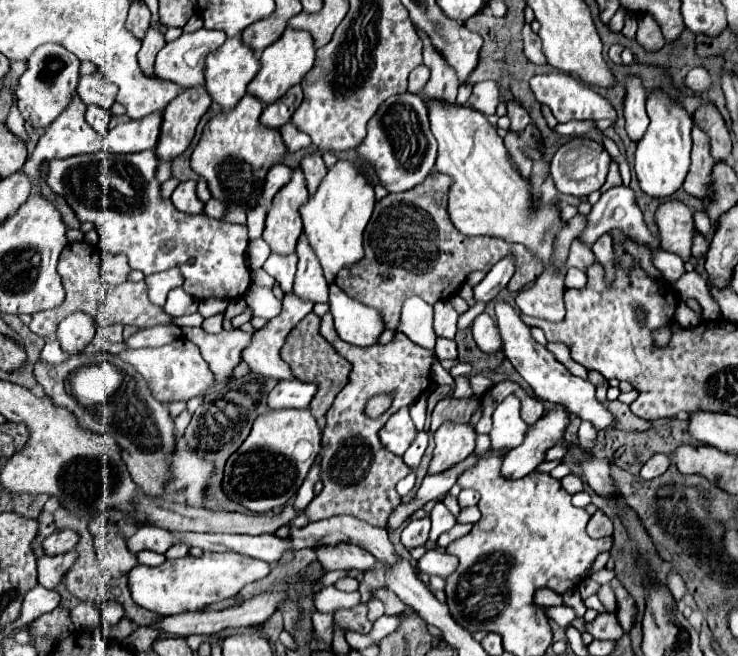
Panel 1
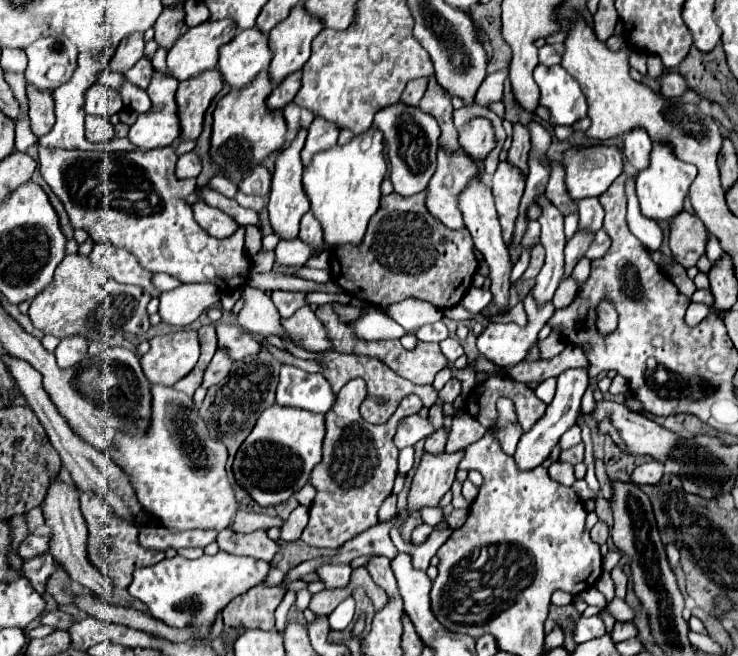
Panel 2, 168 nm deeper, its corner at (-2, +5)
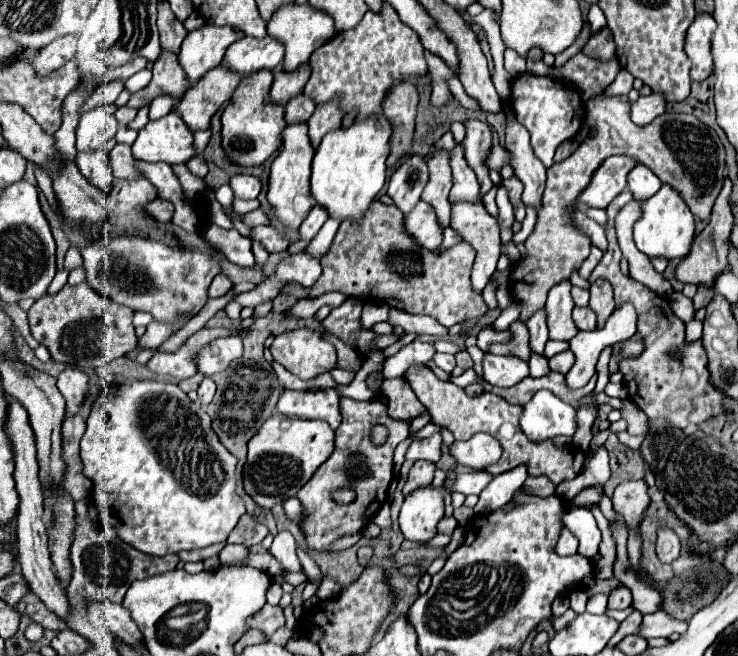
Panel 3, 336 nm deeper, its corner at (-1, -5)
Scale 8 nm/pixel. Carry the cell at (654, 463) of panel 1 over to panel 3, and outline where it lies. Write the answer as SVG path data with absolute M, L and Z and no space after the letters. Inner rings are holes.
M633 480L633 482L621 482L615 488L613 494L613 508L619 512L629 528L629 542L627 542L627 552L629 552L629 562L633 568L639 566L641 558L641 540L639 540L639 524L643 520L643 512L649 506L649 494L647 494L647 484L645 480Z

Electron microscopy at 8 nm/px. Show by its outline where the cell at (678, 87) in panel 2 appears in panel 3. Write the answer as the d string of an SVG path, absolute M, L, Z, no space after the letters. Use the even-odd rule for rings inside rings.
M655 92L649 96L641 96L637 102L631 104L631 120L635 120L635 124L639 126L645 126L653 118L663 114L665 108L667 108L667 100L663 100L663 96Z

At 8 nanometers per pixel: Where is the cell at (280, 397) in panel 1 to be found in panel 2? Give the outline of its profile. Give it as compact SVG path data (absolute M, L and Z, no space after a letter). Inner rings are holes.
M288 364L282 366L276 404L326 414L334 406L334 402L336 394L322 374L308 374Z

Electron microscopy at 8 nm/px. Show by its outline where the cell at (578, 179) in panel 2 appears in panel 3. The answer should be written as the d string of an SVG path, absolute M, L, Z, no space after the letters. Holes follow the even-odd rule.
M611 156L593 174L589 186L579 194L579 204L605 208L627 186L627 172L635 166L635 158Z

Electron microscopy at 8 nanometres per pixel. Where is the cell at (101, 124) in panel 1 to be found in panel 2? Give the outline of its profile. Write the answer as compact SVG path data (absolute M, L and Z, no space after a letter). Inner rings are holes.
M86 118L86 138L88 142L108 144L114 138L114 128L104 118Z

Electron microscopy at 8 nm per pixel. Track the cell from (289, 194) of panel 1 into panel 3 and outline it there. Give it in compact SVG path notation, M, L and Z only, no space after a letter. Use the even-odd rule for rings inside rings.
M305 124L287 126L283 130L283 146L277 154L277 158L271 164L269 174L269 188L267 188L267 200L271 204L273 214L279 218L279 222L291 230L299 230L301 222L309 214L309 210L315 206L315 200L309 192L309 176L311 176L311 160L313 160L313 146L307 136Z

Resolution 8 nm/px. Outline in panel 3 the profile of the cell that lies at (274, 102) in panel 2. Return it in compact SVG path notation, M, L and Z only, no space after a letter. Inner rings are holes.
M309 64L299 66L295 72L283 72L277 68L273 88L271 88L271 104L285 106L291 98L299 96L309 80Z

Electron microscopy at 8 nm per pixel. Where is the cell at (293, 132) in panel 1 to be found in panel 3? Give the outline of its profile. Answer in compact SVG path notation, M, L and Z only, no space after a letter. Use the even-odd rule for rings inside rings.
M301 94L293 98L291 104L285 106L285 122L287 124L305 124L311 118L311 112L315 112L315 102Z

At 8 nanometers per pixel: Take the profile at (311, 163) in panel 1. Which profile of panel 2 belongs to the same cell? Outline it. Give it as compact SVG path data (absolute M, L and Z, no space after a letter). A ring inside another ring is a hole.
M316 116L314 122L308 128L308 138L306 138L306 146L302 148L302 162L304 166L308 166L308 162L312 160L312 156L328 146L334 146L338 142L338 126L328 122L322 116Z

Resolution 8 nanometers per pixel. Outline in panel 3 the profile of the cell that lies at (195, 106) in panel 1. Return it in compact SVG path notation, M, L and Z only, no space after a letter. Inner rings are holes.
M213 68L195 86L191 86L183 98L179 98L175 112L185 120L191 132L207 130L211 116L231 98L239 82L241 76L231 74L227 68Z

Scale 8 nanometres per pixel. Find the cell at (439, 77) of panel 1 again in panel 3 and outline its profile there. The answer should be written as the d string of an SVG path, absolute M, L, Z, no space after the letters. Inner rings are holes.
M435 148L433 156L429 158L429 184L423 192L423 200L429 202L441 226L449 226L451 218L451 204L449 204L449 190L451 190L451 154L449 150Z

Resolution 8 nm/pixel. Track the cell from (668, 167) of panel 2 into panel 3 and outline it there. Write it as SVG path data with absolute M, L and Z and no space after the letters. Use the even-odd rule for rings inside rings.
M663 184L659 192L651 196L651 200L641 200L639 206L643 208L643 216L635 222L633 228L637 248L647 256L665 256L667 260L687 256L691 240L695 236L695 224L683 196L679 196L679 192L671 188L671 184Z

